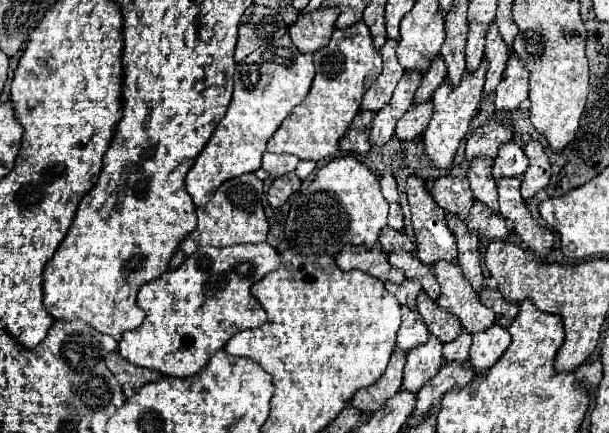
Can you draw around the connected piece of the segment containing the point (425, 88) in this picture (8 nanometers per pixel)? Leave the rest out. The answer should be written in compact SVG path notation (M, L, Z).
M436 55L436 59L434 59L432 65L430 65L430 69L428 69L428 71L424 73L424 77L422 77L422 83L420 83L418 91L416 91L414 101L416 101L416 103L428 101L428 99L432 97L432 93L436 91L436 87L438 87L444 79L446 79L446 63L444 63L442 55Z

